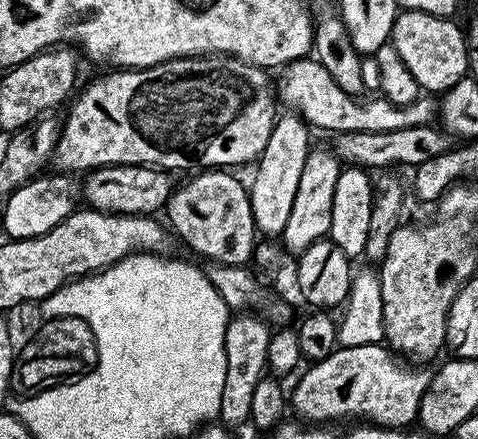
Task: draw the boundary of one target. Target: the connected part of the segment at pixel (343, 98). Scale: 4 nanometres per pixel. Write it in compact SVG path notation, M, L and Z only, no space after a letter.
M316 59L292 61L284 66L281 75L281 82L278 80L275 85L280 104L286 110L299 111L302 120L314 130L333 129L334 134L359 131L382 133L432 125L439 117L439 101L433 95L422 95L415 99L415 103L406 105L396 105L380 95L369 95L364 99L352 97L347 91L343 91L343 87L339 87L339 83L335 83L335 79L331 79L331 75L327 75L321 62Z

